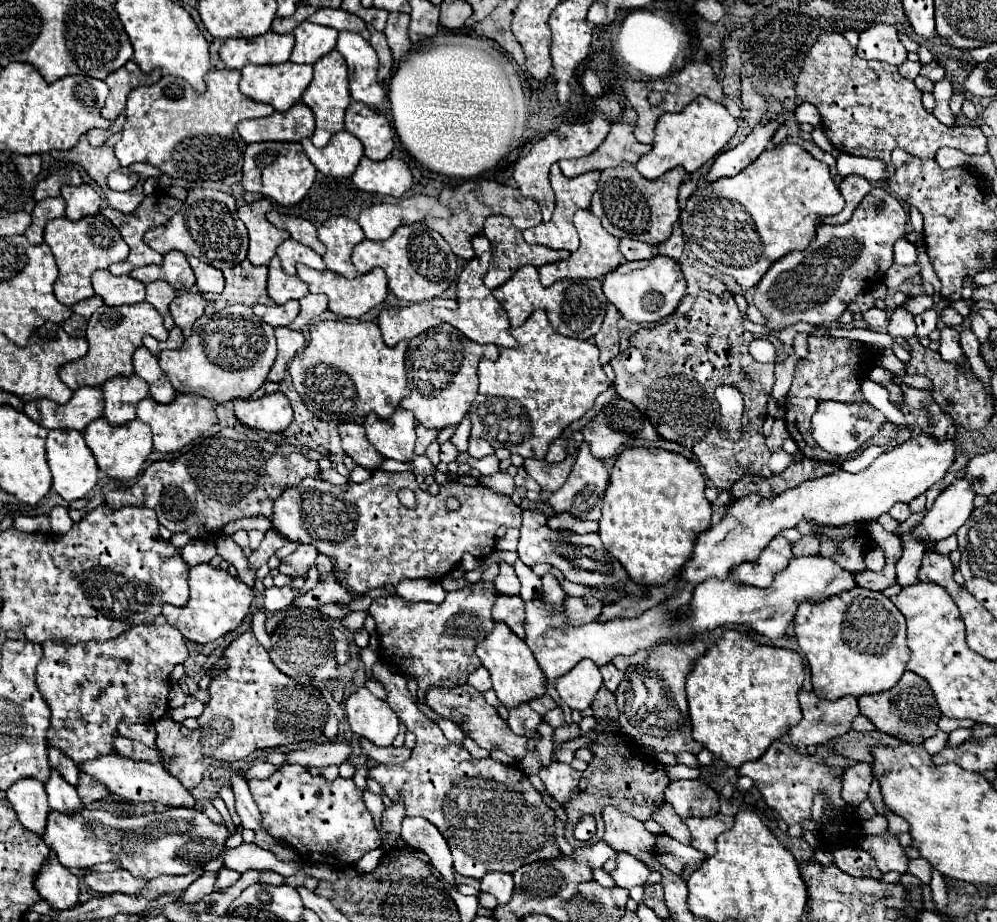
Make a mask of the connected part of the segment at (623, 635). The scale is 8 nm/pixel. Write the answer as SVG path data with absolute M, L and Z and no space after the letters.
M794 557L790 565L772 581L770 587L758 589L744 583L734 583L730 579L716 581L708 579L694 589L694 597L686 607L682 617L672 617L664 605L658 605L636 619L614 619L608 623L588 623L582 627L572 627L566 623L562 613L564 591L560 589L554 575L542 577L544 599L526 601L526 645L532 649L538 665L546 673L548 681L556 681L564 673L568 673L582 659L592 659L598 667L612 661L616 655L632 655L640 649L652 649L660 641L672 639L688 639L700 631L712 631L726 623L748 625L752 631L766 635L768 639L780 639L786 633L786 627L792 623L796 609L800 603L816 603L826 601L842 591L856 587L856 573L846 571L836 561L828 557Z

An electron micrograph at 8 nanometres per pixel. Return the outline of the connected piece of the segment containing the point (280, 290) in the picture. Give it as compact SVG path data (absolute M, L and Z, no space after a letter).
M274 257L268 265L268 295L274 299L274 303L286 303L290 299L302 299L308 293L308 285L300 281L300 277L290 277L282 271L280 259Z

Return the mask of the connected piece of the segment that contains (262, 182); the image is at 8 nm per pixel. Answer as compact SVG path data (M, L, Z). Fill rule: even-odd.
M250 143L244 153L244 177L242 185L246 191L260 193L278 205L296 205L312 187L316 167L306 157L300 143Z

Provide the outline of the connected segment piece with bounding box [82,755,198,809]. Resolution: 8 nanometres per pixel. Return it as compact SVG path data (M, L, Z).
M112 755L112 757L98 757L96 761L88 761L88 765L84 765L82 771L92 777L98 777L98 781L104 783L110 789L110 793L126 801L160 803L166 807L186 807L186 809L198 805L198 799L188 789L184 789L160 763L142 763L122 755Z

